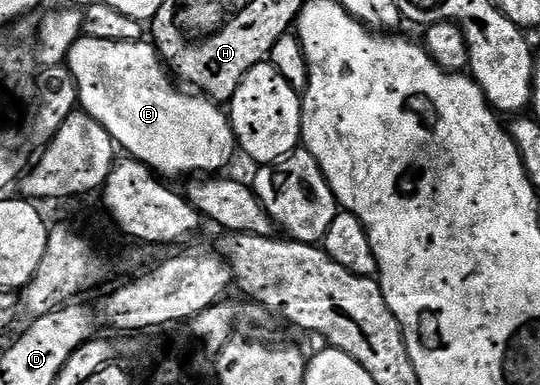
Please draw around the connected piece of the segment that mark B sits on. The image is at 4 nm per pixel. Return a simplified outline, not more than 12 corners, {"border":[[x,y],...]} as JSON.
{"border":[[83,35],[82,112],[164,178],[237,157],[230,116],[150,40]]}

